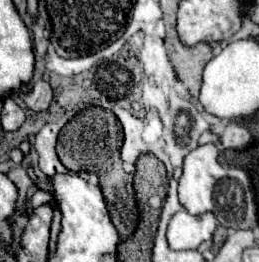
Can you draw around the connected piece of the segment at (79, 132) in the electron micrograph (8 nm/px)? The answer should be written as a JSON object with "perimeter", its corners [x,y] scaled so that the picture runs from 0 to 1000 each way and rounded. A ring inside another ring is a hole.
{"perimeter":[[[328,408],[236,492],[220,538],[220,592],[266,653],[344,653],[375,668],[421,828],[459,905],[490,912],[514,897],[529,866],[529,775],[506,714],[506,668],[490,668],[467,637],[459,599],[467,553],[475,553],[475,492],[452,447],[398,408]]]}

